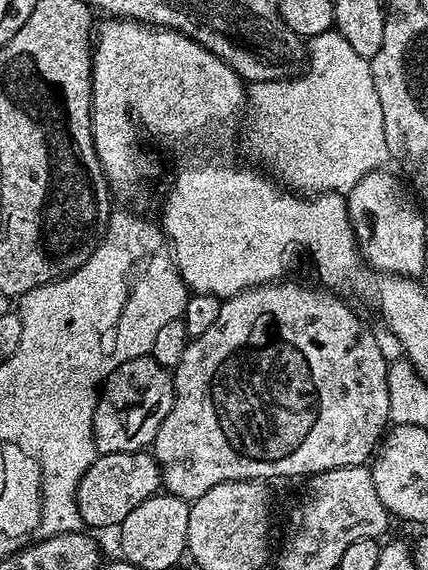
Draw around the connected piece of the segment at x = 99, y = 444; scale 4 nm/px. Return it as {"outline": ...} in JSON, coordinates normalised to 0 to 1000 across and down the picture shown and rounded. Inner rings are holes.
{"outline":[[[350,623],[311,628],[273,649],[241,674],[217,726],[222,782],[243,793],[332,793],[360,781],[367,754],[395,726],[409,696],[409,661]]]}

